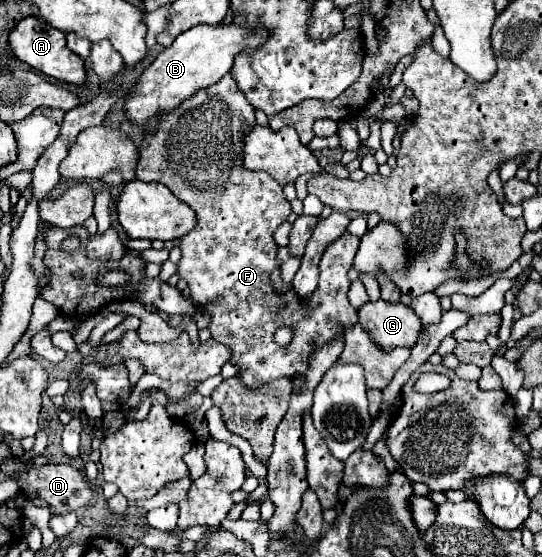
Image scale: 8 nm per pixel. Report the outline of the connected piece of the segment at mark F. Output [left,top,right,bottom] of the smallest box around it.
[137,72,359,388]

